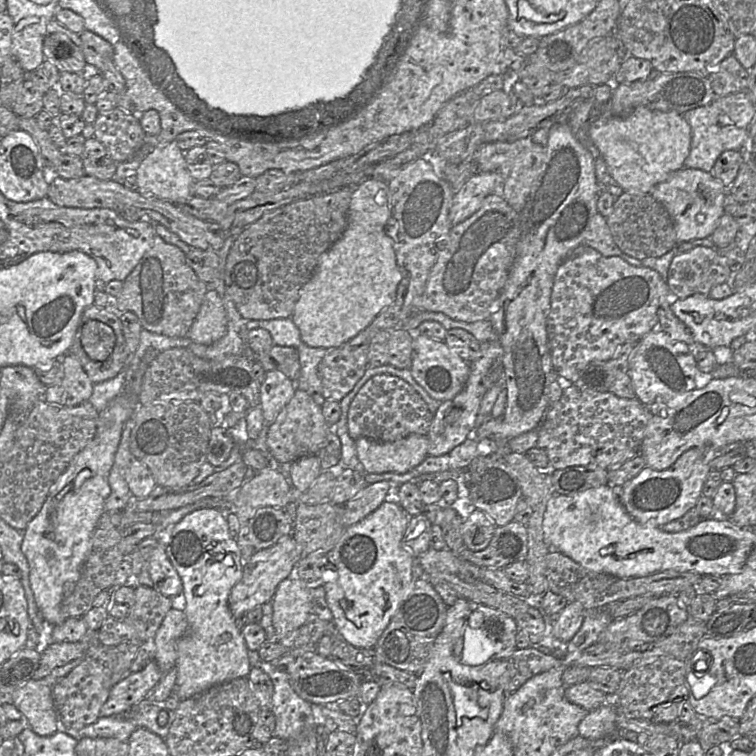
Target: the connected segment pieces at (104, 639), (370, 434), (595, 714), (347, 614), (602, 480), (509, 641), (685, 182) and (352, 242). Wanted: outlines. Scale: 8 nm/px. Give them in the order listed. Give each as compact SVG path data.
M137 584L134 588L135 602L129 615L123 620L109 616L98 629L100 645L116 647L132 639L151 643L167 612L173 608L173 600L154 587Z
M389 374L371 377L357 392L348 410L347 426L351 438L394 442L411 434L426 435L433 415L421 396L404 380Z
M603 704L597 709L588 712L579 723L579 735L590 740L613 736L619 729L616 718L616 707Z
M387 501L359 522L346 527L335 546L327 552L336 572L324 571L326 602L333 614L333 623L345 641L357 648L374 648L402 601L411 590L415 557L405 546L404 535L410 516L399 503Z
M594 464L554 469L550 477L554 493L561 495L608 485L608 470Z
M486 605L475 609L482 613L481 629L493 644L492 659L506 660L516 649L515 635L518 629L515 618Z
M681 168L667 180L655 185L649 194L661 203L670 215L677 243L709 237L724 212L723 203L727 193L711 172L701 169Z
M374 178L360 182L351 195L345 231L320 255L313 274L299 291L291 315L308 346L341 346L394 302L401 272L396 263L395 239L386 233L390 216L388 184Z

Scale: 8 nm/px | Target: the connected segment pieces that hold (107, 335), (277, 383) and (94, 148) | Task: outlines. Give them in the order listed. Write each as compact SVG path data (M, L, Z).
M89 320L82 326L81 343L91 360L103 362L113 352L116 335L107 324Z
M266 371L260 386L260 407L265 423L272 423L296 391L296 382L280 371Z
M95 138L85 141L81 160L85 175L102 181L114 180L118 164L110 158L103 145Z

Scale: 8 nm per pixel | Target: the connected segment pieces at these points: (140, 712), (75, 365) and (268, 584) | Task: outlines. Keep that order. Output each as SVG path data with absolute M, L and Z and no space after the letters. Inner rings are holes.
M148 698L141 701L139 704L132 706L129 710L124 711L122 713L118 713L116 715L99 717L96 722L87 725L81 729L66 729L59 727L57 731L64 732L77 741L83 738L115 738L120 741L127 741L130 735L138 728L145 728L162 739L165 739L167 736L170 724L166 724L165 726L159 726L157 723L158 714L161 711L161 705L159 703L163 702L154 702L149 700Z
M67 354L62 368L64 377L61 384L47 387L44 399L51 404L68 407L89 402L94 384L84 371L80 361Z
M291 534L283 536L268 548L255 551L249 561L244 562L242 578L229 595L229 608L237 621L248 611L271 601L279 583L288 577L295 577L294 567L301 558L301 548Z

